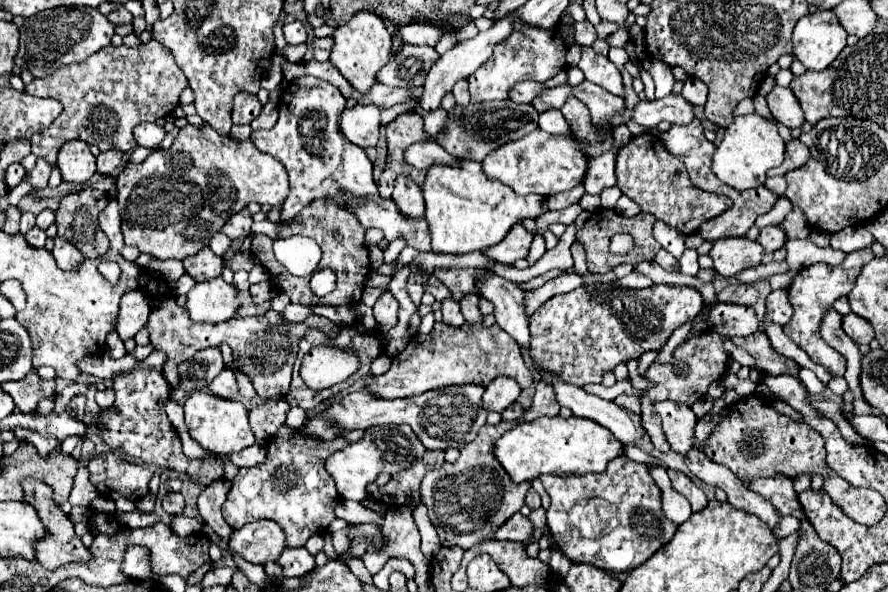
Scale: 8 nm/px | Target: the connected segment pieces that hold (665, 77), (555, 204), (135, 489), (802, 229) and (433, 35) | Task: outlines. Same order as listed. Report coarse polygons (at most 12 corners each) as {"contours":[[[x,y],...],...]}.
{"contours":[[[645,59],[655,81],[655,97],[673,91],[675,77],[663,61]],[[583,183],[571,191],[551,195],[549,209],[565,209],[585,195]],[[115,453],[89,459],[89,479],[105,499],[149,493],[151,469]],[[795,207],[783,221],[787,239],[803,239],[811,227]],[[411,23],[397,29],[403,43],[429,45],[441,31],[425,23]]]}

